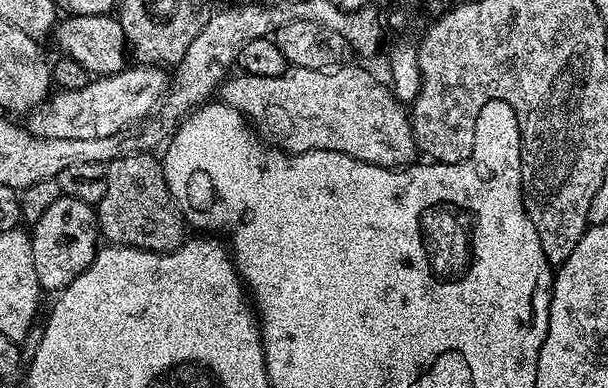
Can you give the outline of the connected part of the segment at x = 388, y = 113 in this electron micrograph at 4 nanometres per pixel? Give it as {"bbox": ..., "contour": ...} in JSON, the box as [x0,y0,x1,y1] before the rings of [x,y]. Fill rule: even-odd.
{"bbox":[220,65,420,168],"contour":[[[350,65],[336,66],[333,70],[288,68],[280,76],[252,76],[242,72],[239,78],[231,77],[221,87],[220,98],[226,105],[235,106],[240,113],[245,114],[259,135],[265,136],[277,149],[285,150],[287,154],[327,150],[352,156],[373,166],[405,168],[411,165],[417,159],[414,157],[419,157],[420,151],[418,141],[414,139],[414,127],[407,107],[405,110],[394,99],[393,92],[389,90],[391,87],[385,81],[377,82],[364,67]]]}

